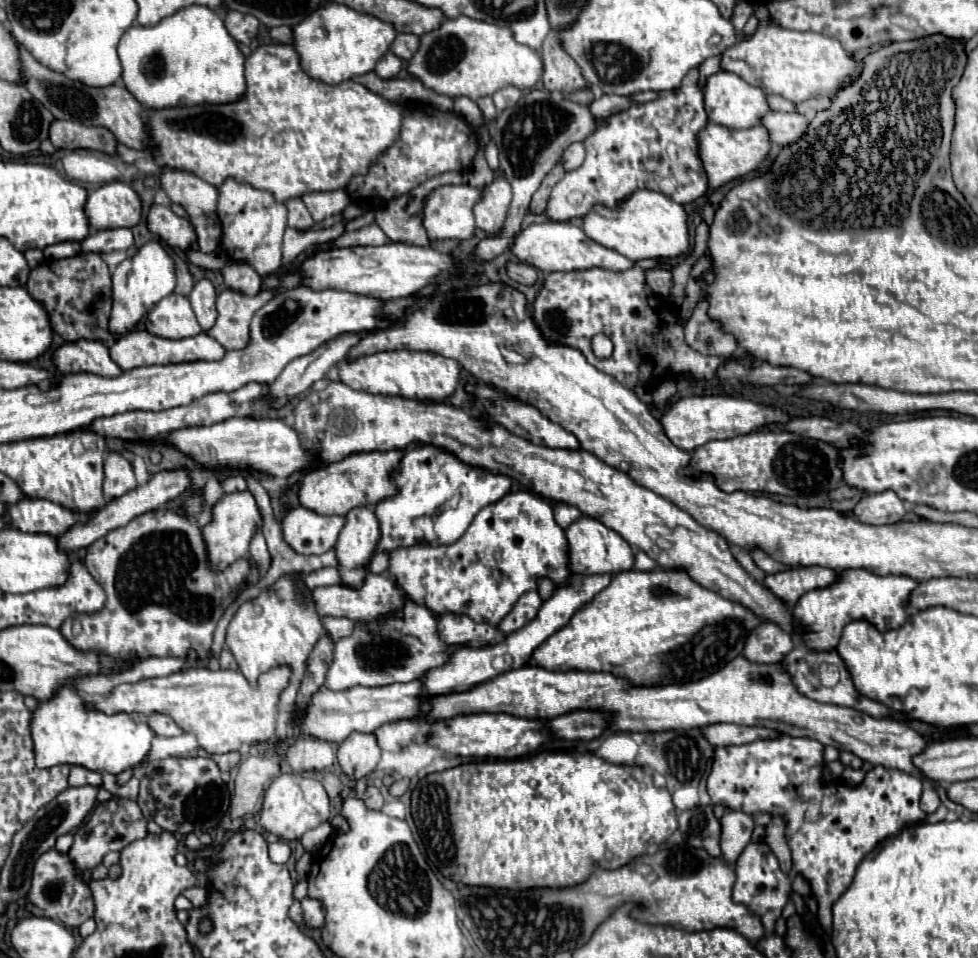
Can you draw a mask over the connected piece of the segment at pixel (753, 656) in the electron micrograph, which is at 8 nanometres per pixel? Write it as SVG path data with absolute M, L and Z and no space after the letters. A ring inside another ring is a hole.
M762 622L746 638L742 656L756 664L778 664L790 650L794 640L774 622Z

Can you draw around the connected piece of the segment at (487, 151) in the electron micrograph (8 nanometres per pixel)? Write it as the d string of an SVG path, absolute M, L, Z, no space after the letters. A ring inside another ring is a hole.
M490 140L486 146L484 146L484 156L488 160L488 166L492 170L498 170L498 148L494 144L494 140Z

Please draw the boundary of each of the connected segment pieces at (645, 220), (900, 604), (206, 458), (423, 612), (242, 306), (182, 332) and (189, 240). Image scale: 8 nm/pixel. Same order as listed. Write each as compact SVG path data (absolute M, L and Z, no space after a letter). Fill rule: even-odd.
M636 190L616 208L606 208L596 204L584 218L582 230L594 242L620 252L622 256L638 262L646 258L676 258L688 250L688 224L686 210L682 204L672 202L660 192L654 190Z
M846 570L840 572L838 580L828 588L806 592L792 608L792 638L804 642L808 650L830 652L836 648L840 634L848 622L866 620L880 632L902 626L908 618L908 596L918 586L908 576L878 576L868 570Z
M228 418L218 426L196 426L176 430L168 440L184 454L190 454L196 462L210 468L254 468L278 478L288 478L294 472L320 466L316 452L300 446L300 434L282 420L252 420L252 418Z
M404 598L402 614L390 612L384 618L374 620L374 622L354 622L354 632L334 644L334 658L328 668L324 686L328 690L348 690L352 686L374 688L374 686L388 686L394 682L422 680L426 676L426 672L448 664L450 656L452 656L450 646L440 638L438 622L440 622L438 612L434 612L432 608L428 608L424 604L416 604L412 598Z
M264 288L254 296L246 296L236 290L224 290L216 300L218 318L216 324L206 330L226 350L240 350L248 344L250 320L266 302L278 294L276 288Z
M170 294L162 298L158 304L154 304L144 324L150 334L174 340L202 332L188 298L182 294Z
M154 204L148 214L148 228L166 240L172 248L188 250L196 242L196 230L190 220L176 216L168 206Z

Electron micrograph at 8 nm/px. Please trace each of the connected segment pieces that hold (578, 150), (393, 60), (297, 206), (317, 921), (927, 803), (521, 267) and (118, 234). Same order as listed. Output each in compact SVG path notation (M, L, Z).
M574 142L570 144L564 154L562 154L562 164L564 164L564 170L574 170L578 168L580 164L584 162L584 144L582 142Z
M388 52L386 56L382 56L374 68L374 72L380 76L380 78L394 78L402 68L402 60L398 56L394 56L392 52Z
M300 197L293 198L286 202L286 208L288 208L287 225L296 230L306 230L314 224L306 204L302 202Z
M304 898L302 900L304 910L304 922L308 928L320 928L324 924L324 904L316 898Z
M926 786L924 792L922 792L922 798L920 798L920 808L922 808L926 814L932 814L938 806L940 806L938 792L936 792L932 786Z
M508 262L506 264L506 270L508 270L508 276L520 284L526 284L526 286L534 286L538 282L538 272L534 266L530 264L520 264L520 262Z
M114 228L114 230L100 230L90 234L82 242L82 252L114 252L114 250L128 250L134 244L130 228Z

